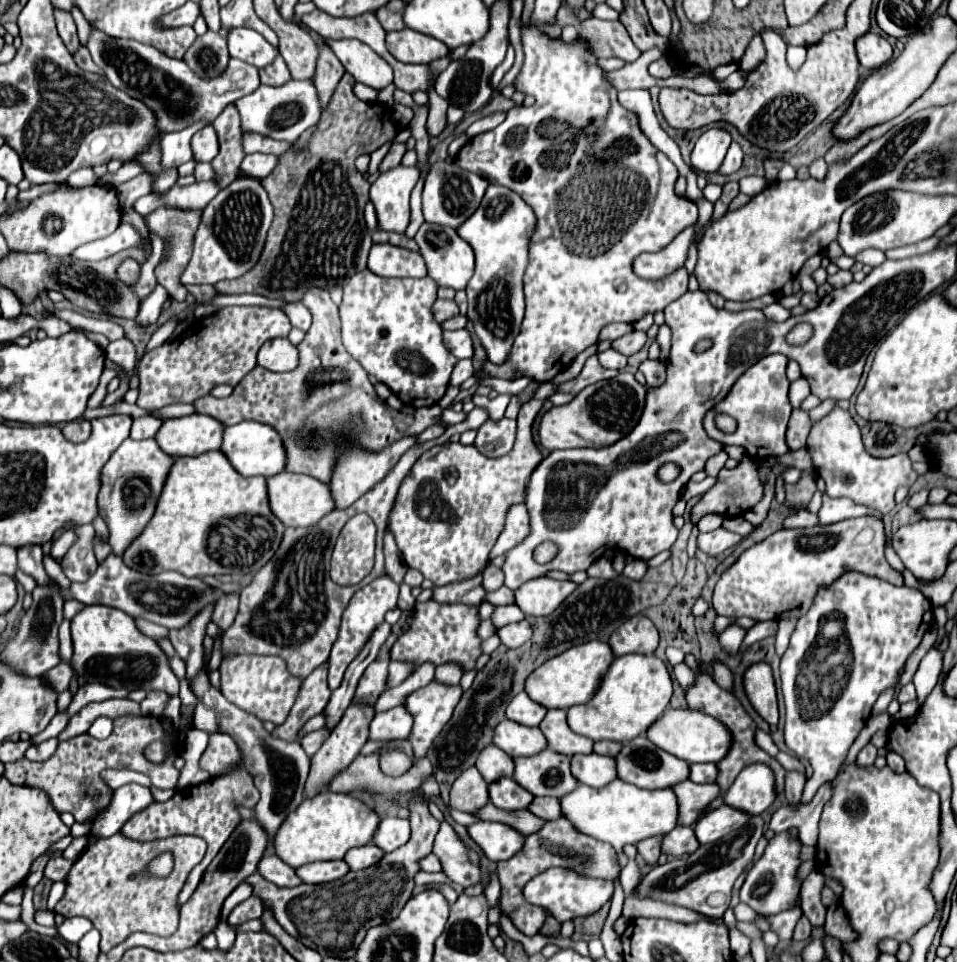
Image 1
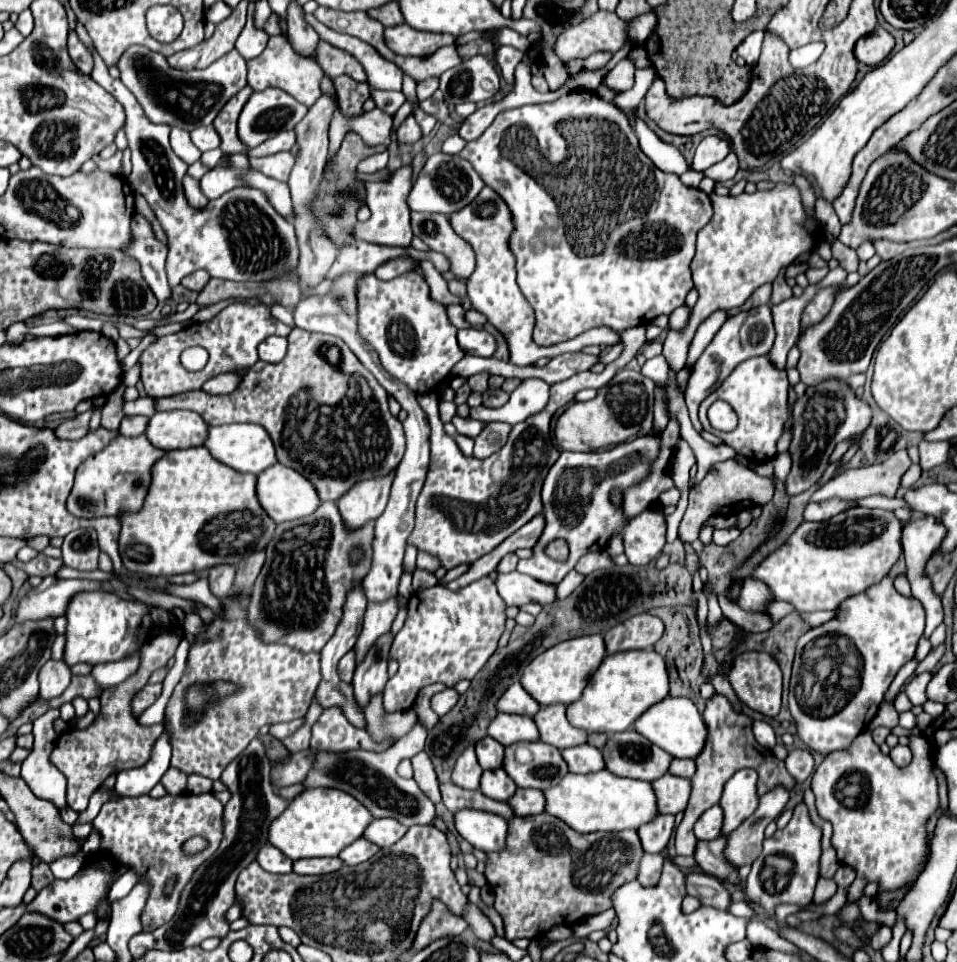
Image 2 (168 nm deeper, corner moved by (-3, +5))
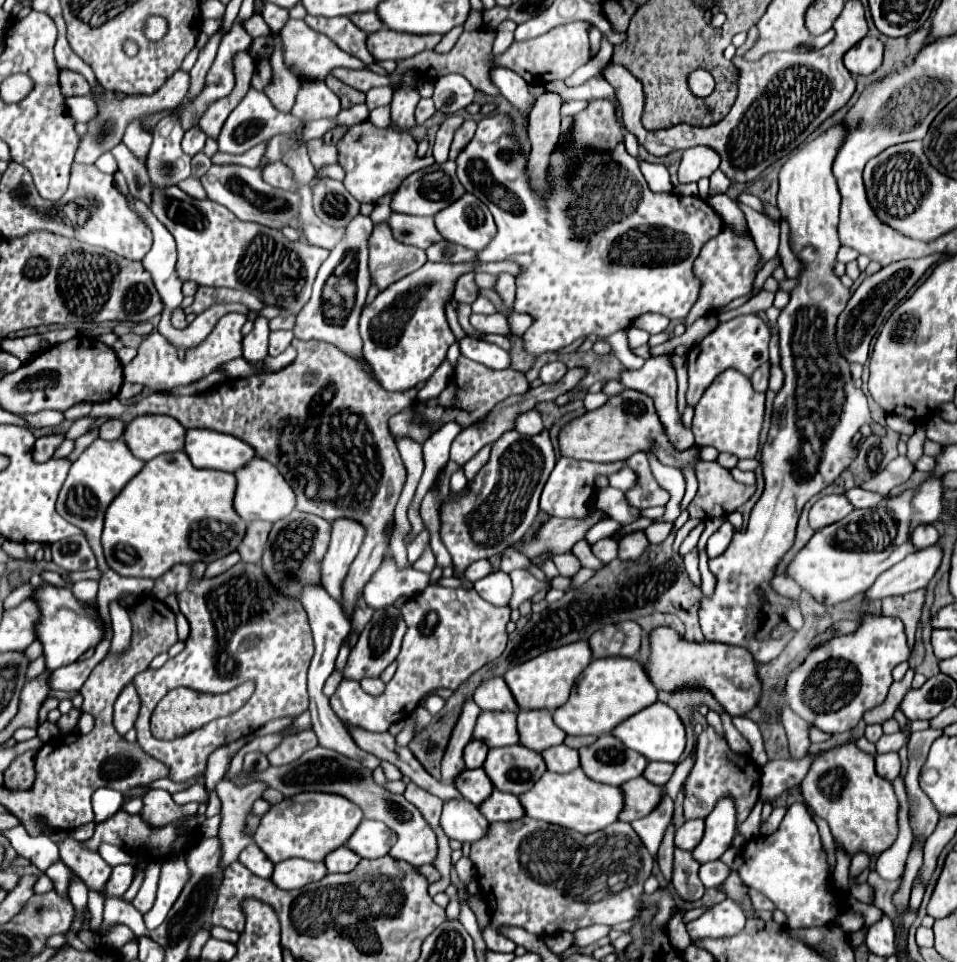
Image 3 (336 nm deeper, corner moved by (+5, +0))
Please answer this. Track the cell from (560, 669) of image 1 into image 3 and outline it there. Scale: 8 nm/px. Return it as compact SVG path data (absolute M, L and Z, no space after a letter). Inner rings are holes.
M587 641L569 643L551 651L545 651L543 655L519 663L511 667L503 677L517 701L519 709L557 709L569 699L569 691L577 679L577 675L589 665L591 661L591 649L587 647Z

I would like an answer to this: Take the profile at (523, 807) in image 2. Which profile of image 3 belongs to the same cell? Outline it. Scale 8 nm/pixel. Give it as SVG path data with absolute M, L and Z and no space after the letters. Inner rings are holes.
M493 789L489 799L483 801L483 805L479 805L479 811L489 823L513 821L513 819L521 819L525 815L525 811L523 811L523 807L515 795L501 793L497 789Z

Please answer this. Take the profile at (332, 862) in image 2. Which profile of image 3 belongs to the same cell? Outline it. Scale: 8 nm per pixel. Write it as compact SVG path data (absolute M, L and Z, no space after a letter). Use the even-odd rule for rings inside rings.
M287 859L275 865L271 881L279 889L299 889L307 883L313 883L317 879L323 879L327 875L327 869L323 863L313 863L307 859Z

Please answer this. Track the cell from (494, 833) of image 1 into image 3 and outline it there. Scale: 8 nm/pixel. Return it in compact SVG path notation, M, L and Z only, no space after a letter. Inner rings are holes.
M459 797L443 803L441 827L449 839L457 839L461 843L463 841L473 843L487 833L489 823L473 803Z

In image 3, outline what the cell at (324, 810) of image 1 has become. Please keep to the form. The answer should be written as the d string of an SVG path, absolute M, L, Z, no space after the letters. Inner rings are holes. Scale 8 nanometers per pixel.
M307 791L285 797L281 803L271 805L271 809L261 817L261 823L255 831L255 843L273 863L291 857L323 861L327 853L347 843L347 837L353 835L361 819L363 811L359 811L359 807L355 807L355 803L351 803L349 799L343 799L341 795Z

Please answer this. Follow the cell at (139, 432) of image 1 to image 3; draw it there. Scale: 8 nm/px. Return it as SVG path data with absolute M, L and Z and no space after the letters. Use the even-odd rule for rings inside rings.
M119 419L105 421L105 423L99 427L99 437L101 437L101 439L119 439L119 437L123 435L123 429L125 429L125 423L119 421Z

